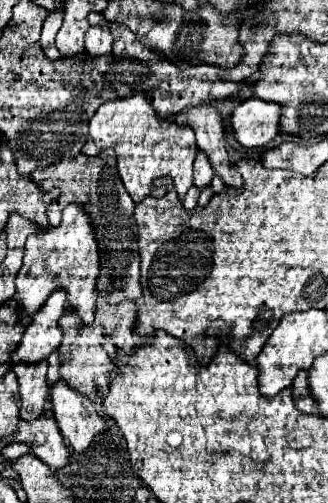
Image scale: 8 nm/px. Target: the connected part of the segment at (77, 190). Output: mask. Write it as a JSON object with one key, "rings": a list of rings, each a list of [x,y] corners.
{"rings":[[[104,149],[96,157],[86,157],[80,153],[78,157],[74,157],[70,161],[64,159],[48,169],[32,173],[32,181],[42,191],[50,191],[54,187],[60,189],[58,201],[54,201],[52,207],[46,209],[48,223],[52,227],[58,225],[58,217],[66,205],[78,203],[86,209],[86,215],[90,217],[90,221],[94,225],[100,253],[130,253],[130,249],[134,249],[134,233],[138,233],[138,225],[134,221],[134,205],[136,203],[128,197],[128,193],[118,177],[114,149]]]}

